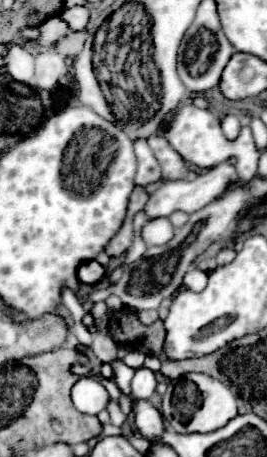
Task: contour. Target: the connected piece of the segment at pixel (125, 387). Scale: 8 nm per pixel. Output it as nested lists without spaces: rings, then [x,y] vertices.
[[[113,361],[113,373],[115,373],[115,381],[117,381],[117,387],[125,393],[125,395],[131,395],[131,389],[129,389],[129,383],[131,383],[131,377],[135,373],[135,369],[127,367],[123,361]]]

